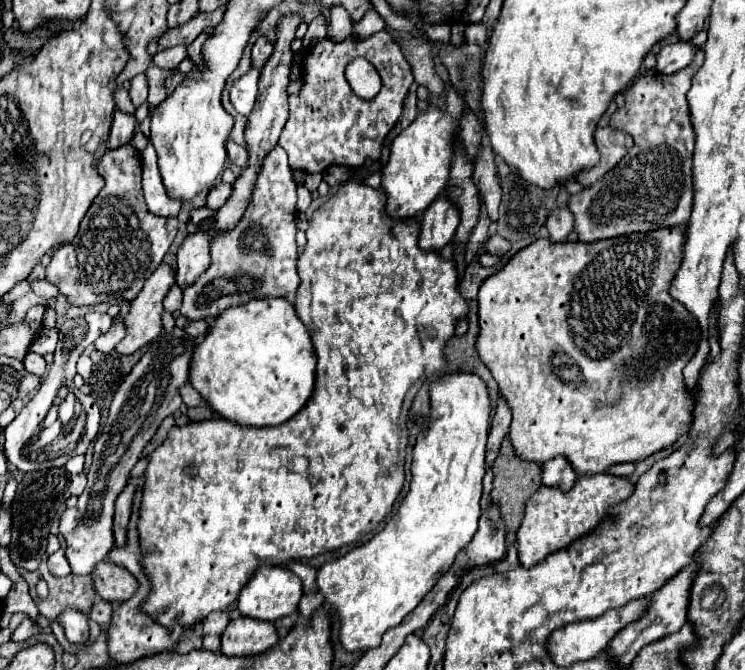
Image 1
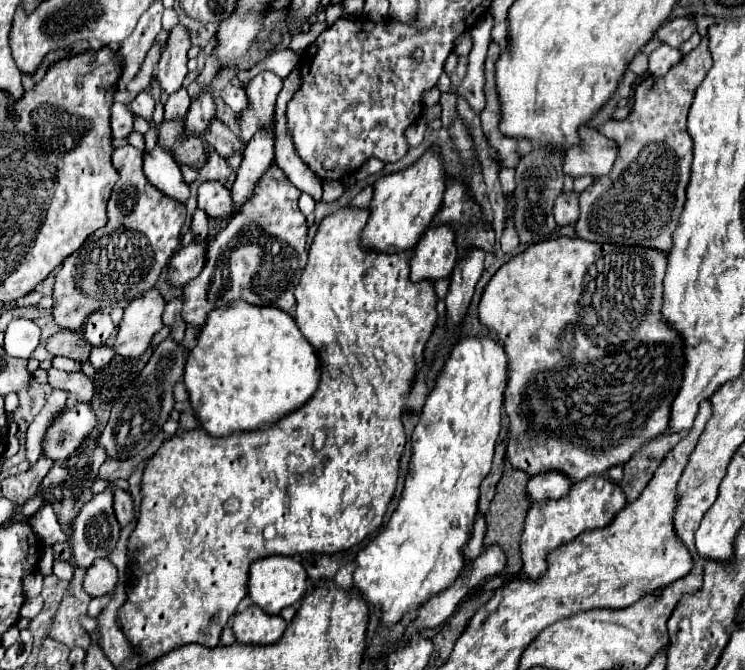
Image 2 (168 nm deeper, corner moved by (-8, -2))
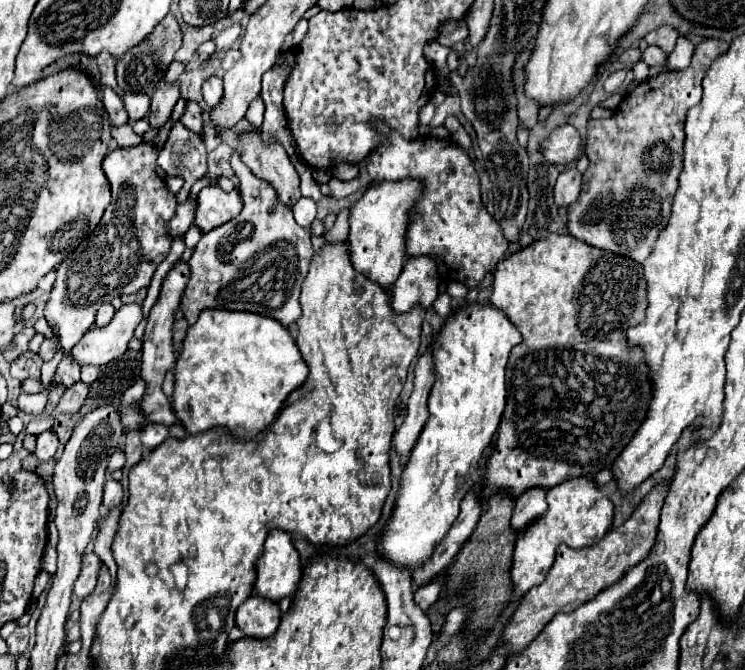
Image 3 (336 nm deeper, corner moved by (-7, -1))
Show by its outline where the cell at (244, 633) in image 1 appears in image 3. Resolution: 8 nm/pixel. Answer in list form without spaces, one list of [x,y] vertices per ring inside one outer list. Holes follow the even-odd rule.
[[[249,596],[237,610],[237,626],[245,632],[245,636],[267,638],[277,630],[279,622],[279,606],[261,596]]]

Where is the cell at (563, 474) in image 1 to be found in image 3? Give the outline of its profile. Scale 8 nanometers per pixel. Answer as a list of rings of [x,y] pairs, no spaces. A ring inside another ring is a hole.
[[[543,488],[527,490],[515,500],[511,528],[515,528],[515,532],[521,532],[523,528],[527,528],[527,524],[531,524],[531,520],[537,520],[539,516],[543,516],[545,510],[547,510],[545,490]]]

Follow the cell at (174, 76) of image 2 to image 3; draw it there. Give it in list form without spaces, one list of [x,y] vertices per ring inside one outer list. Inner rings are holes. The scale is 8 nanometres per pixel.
[[[161,82],[151,96],[151,110],[147,114],[149,128],[161,128],[167,124],[173,106],[179,100],[179,86]]]

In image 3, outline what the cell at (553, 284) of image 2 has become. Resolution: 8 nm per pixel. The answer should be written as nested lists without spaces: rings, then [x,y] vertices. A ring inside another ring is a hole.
[[[551,234],[547,238],[541,238],[533,244],[529,244],[527,248],[511,254],[509,258],[505,258],[497,264],[491,304],[497,306],[497,308],[503,308],[507,318],[521,332],[523,342],[511,350],[509,364],[507,364],[507,408],[503,412],[501,426],[497,430],[497,440],[495,440],[493,454],[491,454],[491,458],[487,462],[487,470],[483,474],[485,480],[483,480],[483,488],[479,492],[479,500],[481,500],[483,506],[487,504],[487,500],[497,490],[509,490],[513,496],[521,496],[529,488],[549,490],[551,486],[561,484],[567,478],[573,478],[573,476],[591,478],[599,470],[609,468],[613,464],[613,460],[621,454],[621,450],[627,446],[627,442],[635,436],[639,426],[643,424],[645,414],[647,414],[647,406],[649,406],[649,400],[651,400],[651,380],[647,376],[647,366],[643,362],[643,350],[641,348],[627,348],[627,338],[625,338],[625,330],[629,326],[639,324],[645,318],[647,292],[645,292],[645,276],[643,276],[643,266],[641,264],[637,264],[629,258],[611,254],[607,250],[593,248],[593,246],[577,240],[571,234]]]

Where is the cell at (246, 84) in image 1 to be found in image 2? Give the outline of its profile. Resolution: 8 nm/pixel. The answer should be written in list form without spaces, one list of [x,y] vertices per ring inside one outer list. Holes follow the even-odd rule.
[[[228,85],[222,93],[224,93],[224,103],[226,103],[232,111],[240,113],[240,111],[246,111],[246,109],[248,109],[248,95],[246,95],[246,91],[244,91],[240,85],[238,85],[238,87]]]

